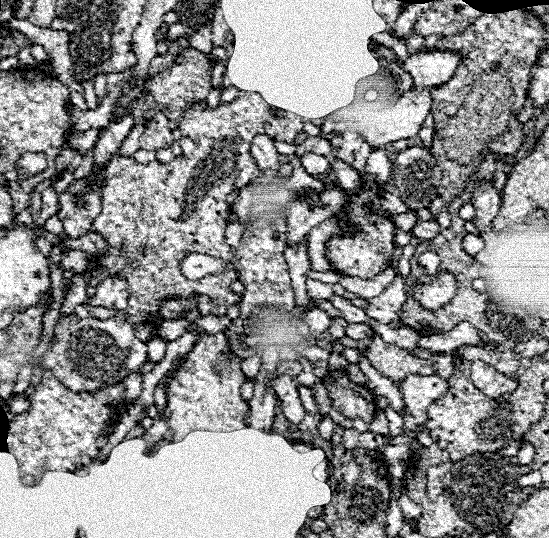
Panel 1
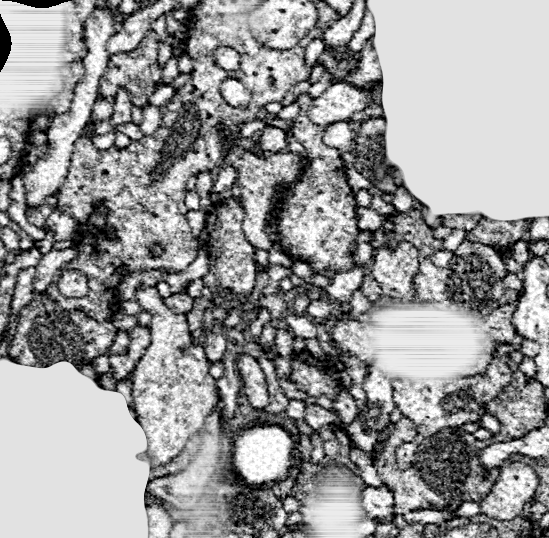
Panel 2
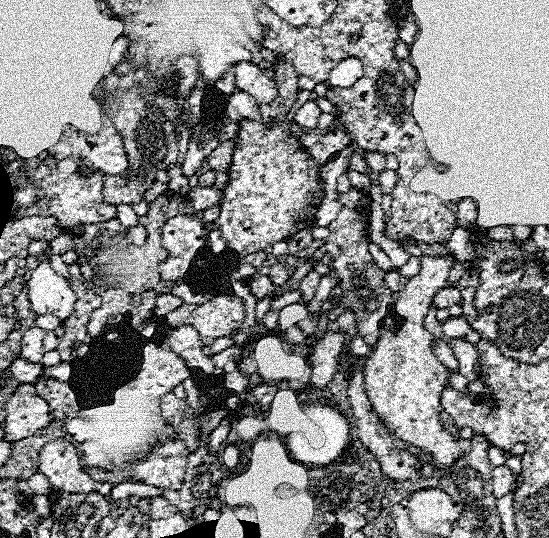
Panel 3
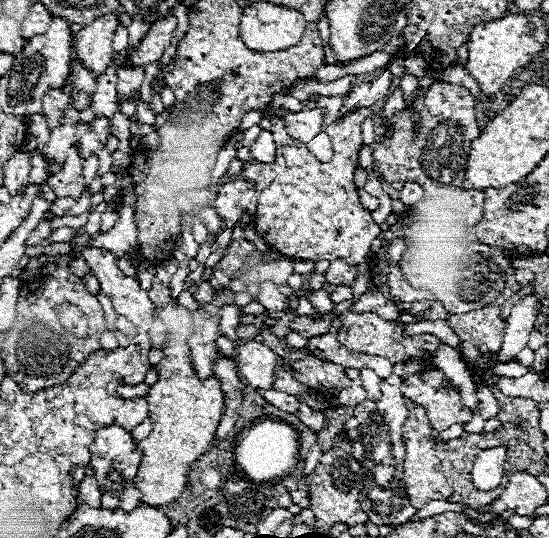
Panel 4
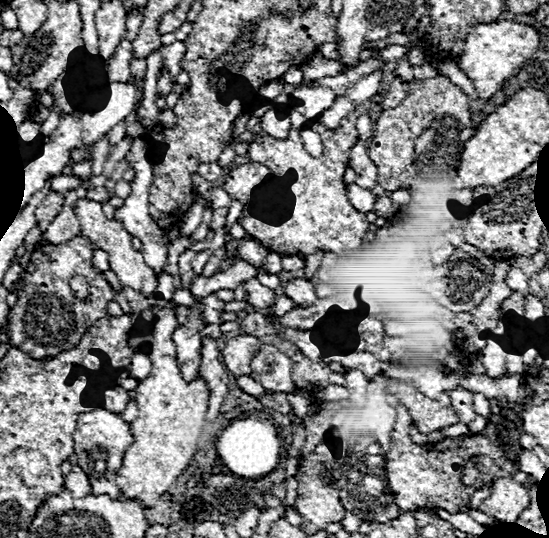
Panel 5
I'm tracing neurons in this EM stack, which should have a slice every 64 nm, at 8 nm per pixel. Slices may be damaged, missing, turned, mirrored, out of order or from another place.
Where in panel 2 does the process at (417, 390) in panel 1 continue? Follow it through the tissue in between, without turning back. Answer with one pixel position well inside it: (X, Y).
(365, 432)

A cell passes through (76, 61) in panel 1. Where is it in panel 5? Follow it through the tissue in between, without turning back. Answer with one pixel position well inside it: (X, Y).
(39, 60)

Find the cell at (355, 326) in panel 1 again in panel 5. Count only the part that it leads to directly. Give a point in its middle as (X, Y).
(300, 292)

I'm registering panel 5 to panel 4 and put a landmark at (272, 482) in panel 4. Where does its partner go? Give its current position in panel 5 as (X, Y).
(255, 475)

